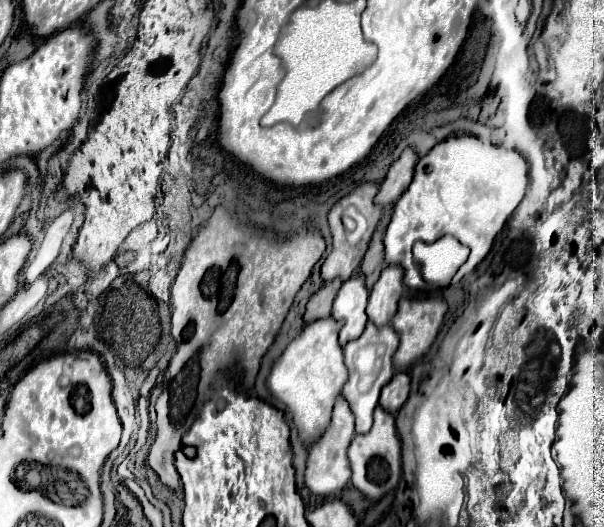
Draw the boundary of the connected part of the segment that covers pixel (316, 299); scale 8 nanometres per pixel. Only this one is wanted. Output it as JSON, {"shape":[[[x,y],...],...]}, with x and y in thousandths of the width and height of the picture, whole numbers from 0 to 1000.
{"shape":[[[553,529],[546,537],[536,537],[533,548],[513,564],[513,571],[507,579],[507,594],[503,594],[503,609],[507,613],[533,605],[533,602],[546,602],[546,594],[550,594],[550,571],[553,571],[563,541],[566,541],[566,533]]]}

